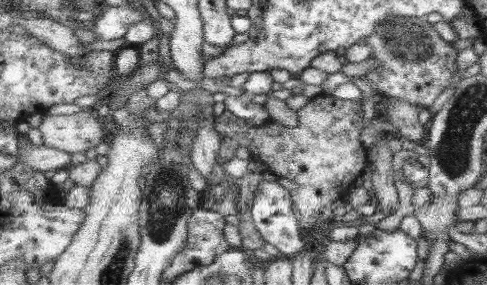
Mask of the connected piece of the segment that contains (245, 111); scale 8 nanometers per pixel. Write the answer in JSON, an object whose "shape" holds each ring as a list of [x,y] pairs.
{"shape":[[[243,91],[239,96],[225,98],[225,106],[228,111],[237,115],[254,127],[262,127],[272,120],[270,112],[265,108],[261,99],[254,99],[248,92]]]}

